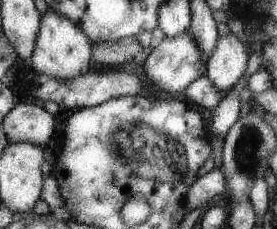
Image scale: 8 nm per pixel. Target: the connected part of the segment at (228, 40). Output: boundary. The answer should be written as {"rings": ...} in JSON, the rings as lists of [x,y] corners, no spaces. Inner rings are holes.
{"rings":[[[228,32],[220,36],[215,53],[207,64],[206,74],[221,97],[227,97],[241,81],[247,70],[249,57],[243,42],[235,34]]]}

